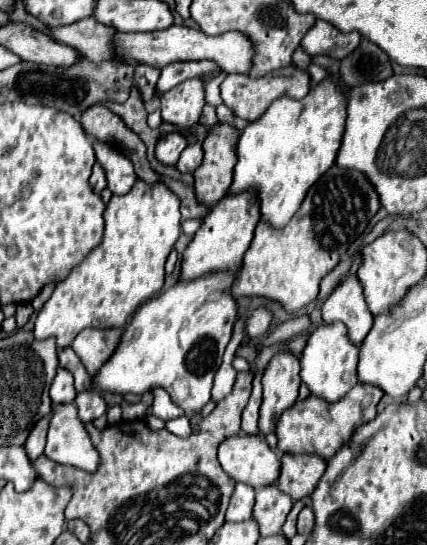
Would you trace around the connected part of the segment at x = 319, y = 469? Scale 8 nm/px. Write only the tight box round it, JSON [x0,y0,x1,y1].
[278,455,326,501]

